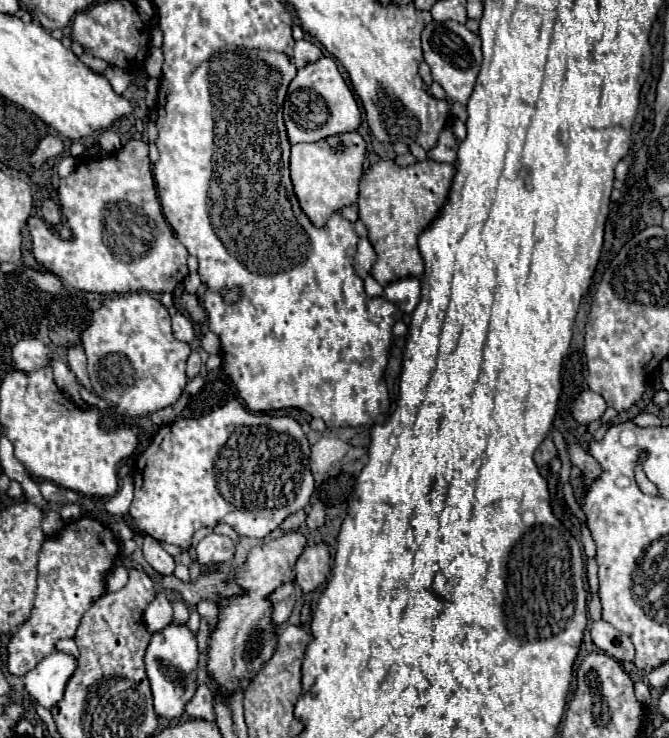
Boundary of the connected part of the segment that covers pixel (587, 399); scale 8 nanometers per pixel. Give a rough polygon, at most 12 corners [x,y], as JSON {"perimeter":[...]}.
{"perimeter":[[584,390],[572,406],[578,424],[600,420],[606,400]]}

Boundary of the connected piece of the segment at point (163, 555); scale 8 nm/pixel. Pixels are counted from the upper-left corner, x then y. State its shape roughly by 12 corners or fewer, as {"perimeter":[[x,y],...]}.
{"perimeter":[[150,536],[144,558],[162,576],[174,574],[174,558]]}

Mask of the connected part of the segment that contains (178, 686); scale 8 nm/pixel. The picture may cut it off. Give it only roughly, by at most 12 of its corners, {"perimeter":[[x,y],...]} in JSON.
{"perimeter":[[174,620],[152,634],[154,710],[182,716],[196,690],[196,634]]}

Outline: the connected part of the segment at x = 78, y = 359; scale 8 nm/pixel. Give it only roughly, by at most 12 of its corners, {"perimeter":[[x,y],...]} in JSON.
{"perimeter":[[78,344],[68,346],[68,364],[90,390],[86,354]]}

